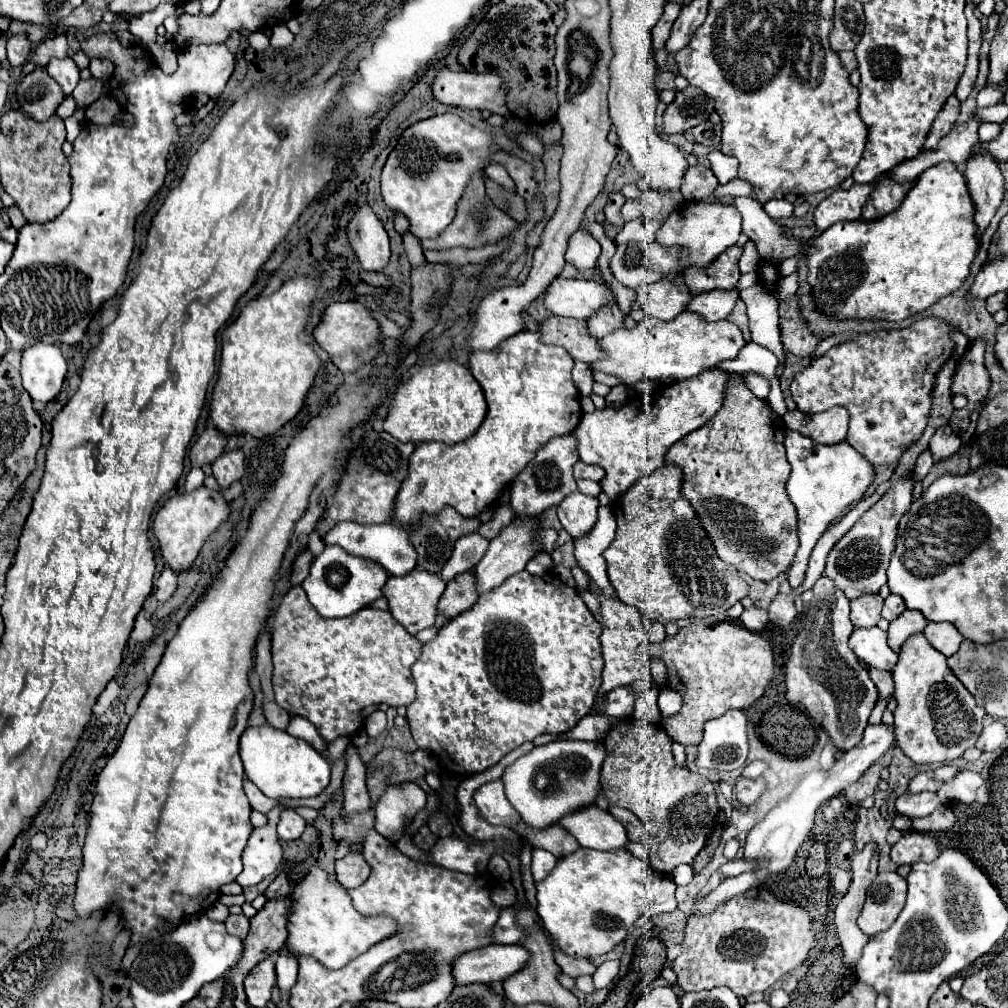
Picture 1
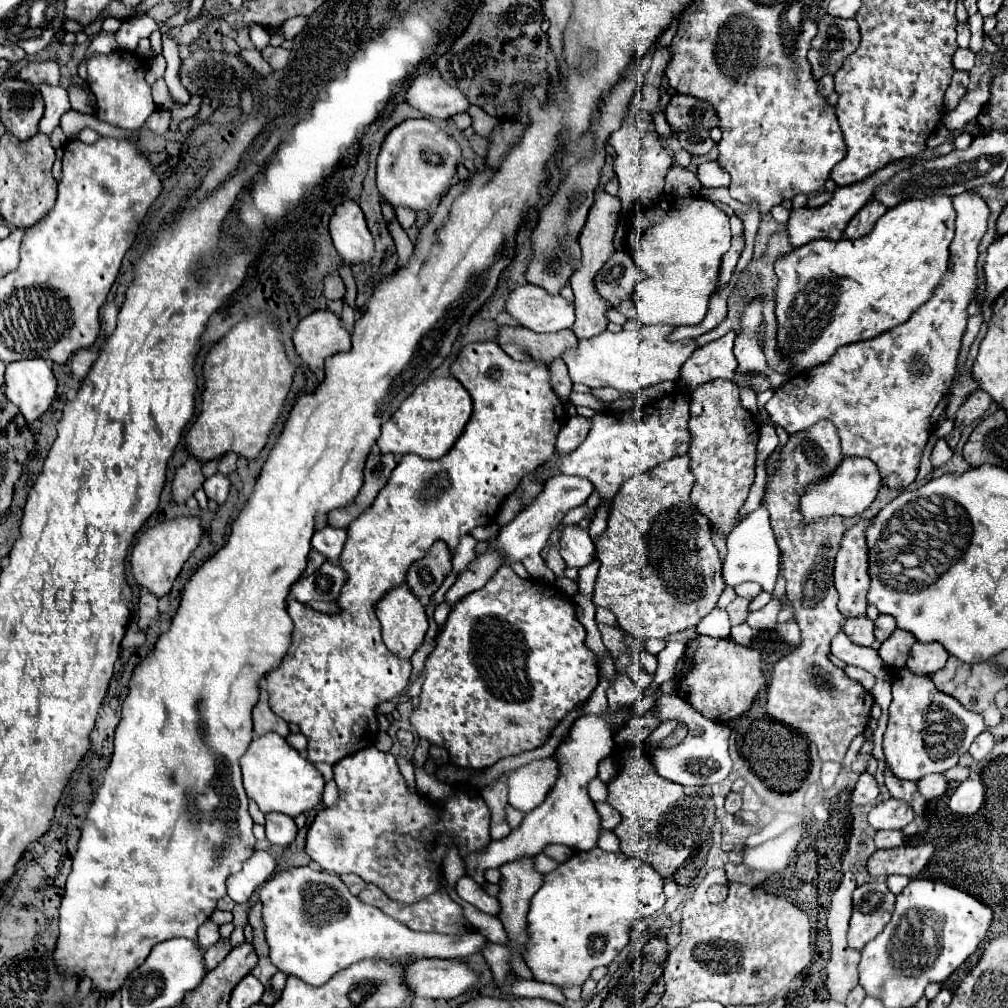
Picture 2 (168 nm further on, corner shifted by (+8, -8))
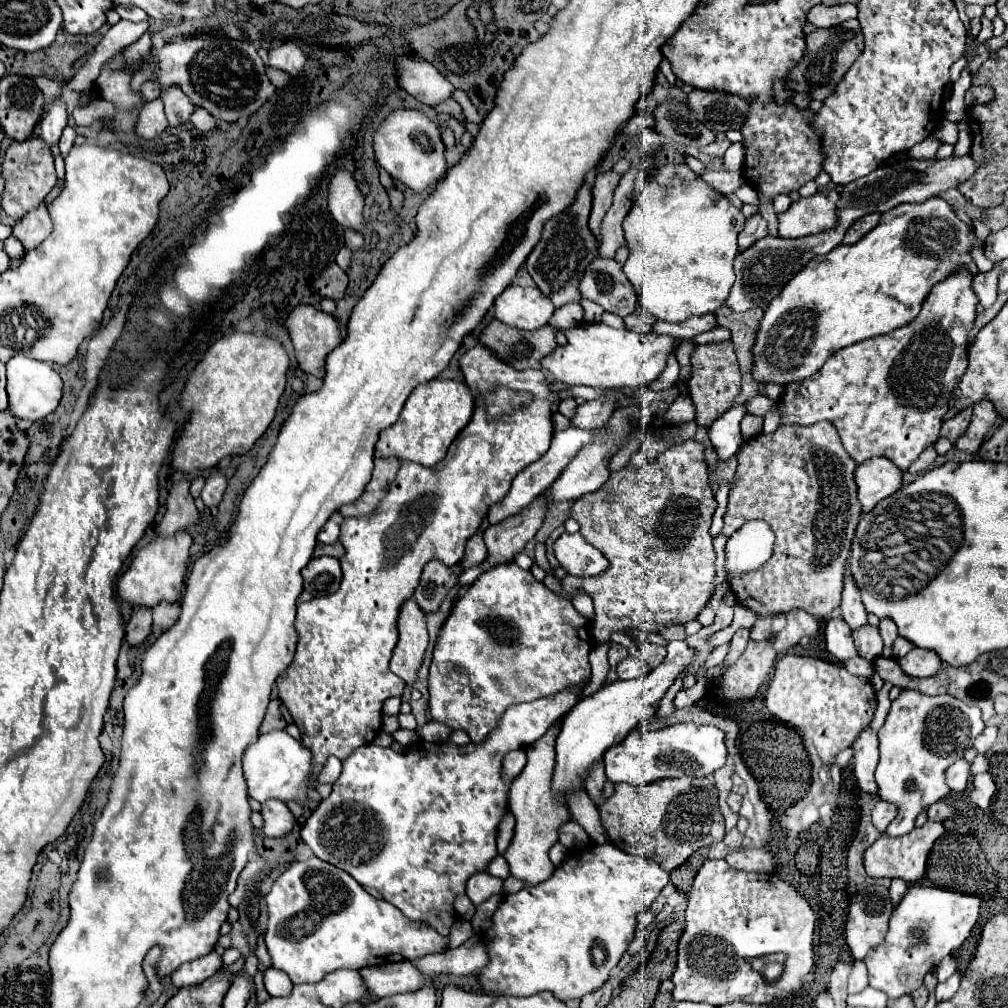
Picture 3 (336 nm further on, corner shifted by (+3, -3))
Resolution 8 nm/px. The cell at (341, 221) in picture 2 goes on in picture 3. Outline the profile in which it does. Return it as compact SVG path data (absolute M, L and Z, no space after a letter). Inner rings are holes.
M336 169L334 175L330 177L328 183L328 209L332 217L342 225L342 227L352 227L352 229L362 229L364 227L364 217L362 217L362 207L364 207L364 195L360 193L352 173L348 169Z

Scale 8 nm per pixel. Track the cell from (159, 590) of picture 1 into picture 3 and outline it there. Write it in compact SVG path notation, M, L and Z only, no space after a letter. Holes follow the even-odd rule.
M144 607L134 609L132 617L130 617L128 625L126 625L124 641L130 647L138 647L148 637L150 627L152 627L152 609L144 609Z

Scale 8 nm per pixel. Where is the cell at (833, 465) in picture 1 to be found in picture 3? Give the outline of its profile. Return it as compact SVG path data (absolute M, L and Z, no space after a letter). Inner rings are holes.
M872 457L860 463L856 469L856 481L862 511L872 511L878 501L896 493L902 487L902 475L904 473L886 457Z

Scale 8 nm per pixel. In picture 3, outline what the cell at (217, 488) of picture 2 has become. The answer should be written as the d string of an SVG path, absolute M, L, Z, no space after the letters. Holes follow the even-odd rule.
M212 473L208 479L206 479L206 485L204 485L204 489L202 489L202 501L204 501L204 505L206 507L214 507L214 505L218 505L220 501L222 501L222 495L224 495L224 491L226 491L226 485L228 485L228 481L226 481L226 477L222 475L222 473Z

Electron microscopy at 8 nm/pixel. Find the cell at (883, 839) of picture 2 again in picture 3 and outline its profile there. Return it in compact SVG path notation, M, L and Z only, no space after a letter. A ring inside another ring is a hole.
M904 689L900 693L900 697L896 701L892 701L892 707L886 715L886 721L884 721L882 729L878 731L880 761L878 761L878 767L876 767L876 773L874 773L876 775L876 785L878 785L878 797L882 801L888 801L888 803L896 805L896 809L898 809L898 815L888 825L886 835L898 837L898 835L910 833L914 829L916 817L922 811L926 811L932 803L942 801L952 793L952 789L946 785L946 769L956 759L964 757L964 751L968 747L972 747L974 739L982 733L982 729L984 729L984 721L980 717L980 709L962 703L952 695L928 697L928 695L922 695L918 691Z

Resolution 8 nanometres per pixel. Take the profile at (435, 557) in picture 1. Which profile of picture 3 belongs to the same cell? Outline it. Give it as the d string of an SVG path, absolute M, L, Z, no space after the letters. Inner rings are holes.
M430 561L420 577L420 585L414 591L414 599L424 613L438 611L448 591L458 583L462 567L446 567L438 561Z

